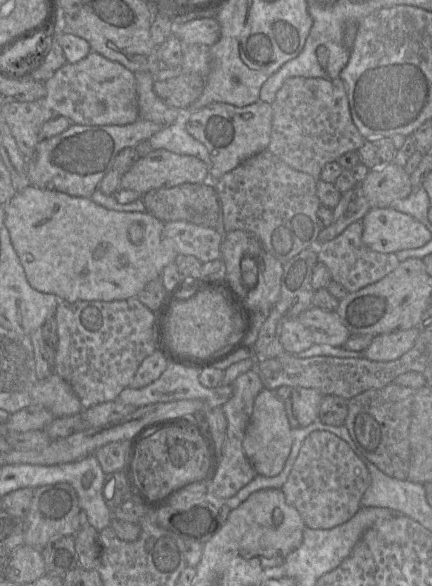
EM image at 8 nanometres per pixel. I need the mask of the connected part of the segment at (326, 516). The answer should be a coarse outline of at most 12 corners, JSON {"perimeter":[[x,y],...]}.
{"perimeter":[[314,431],[281,487],[305,527],[351,519],[371,475]]}

